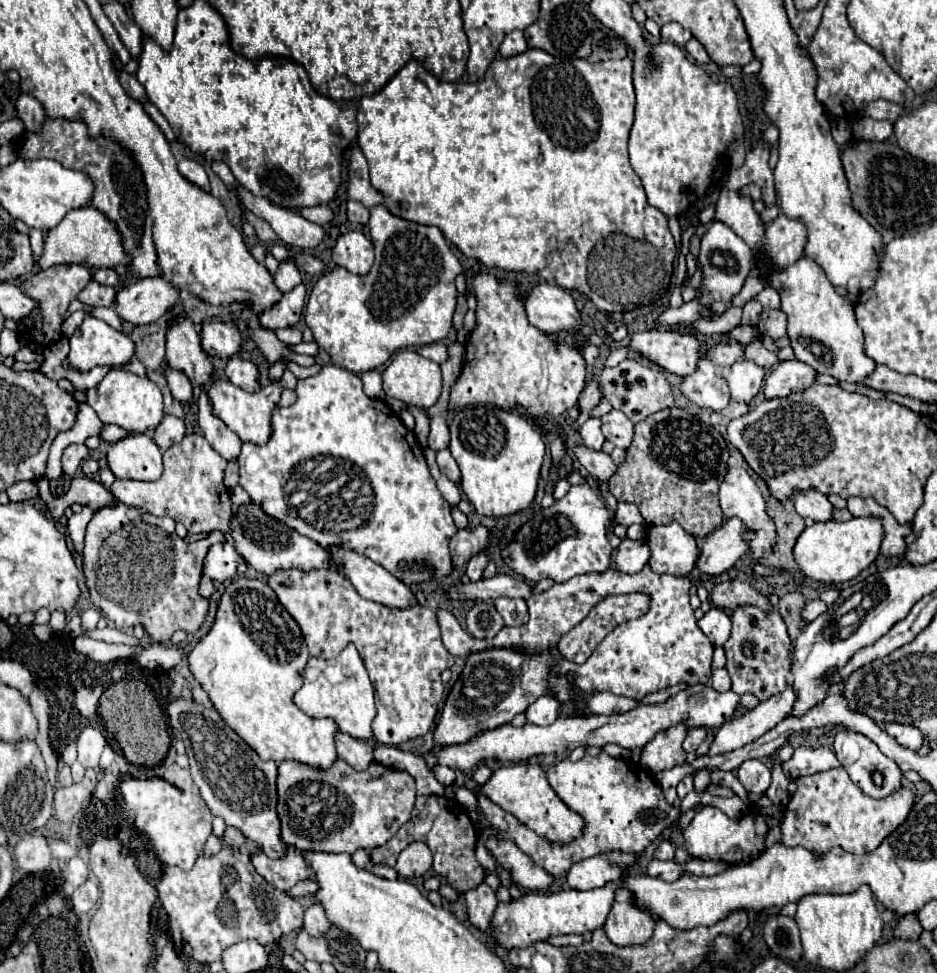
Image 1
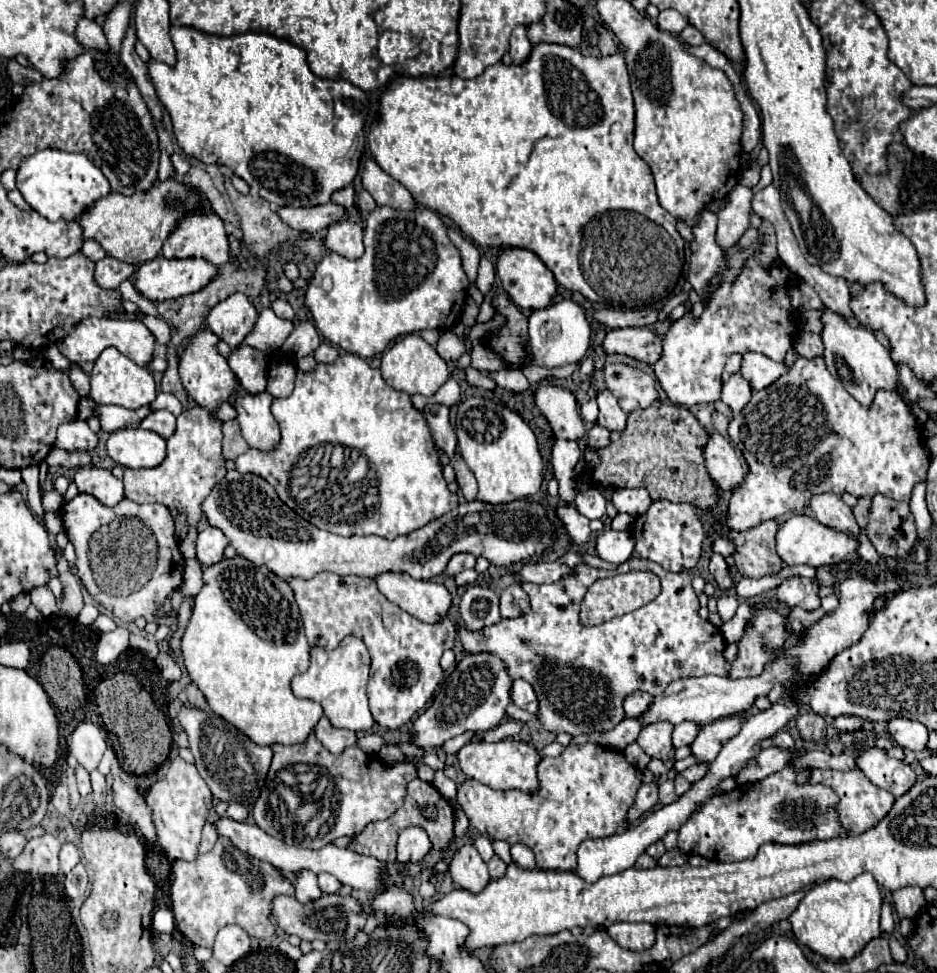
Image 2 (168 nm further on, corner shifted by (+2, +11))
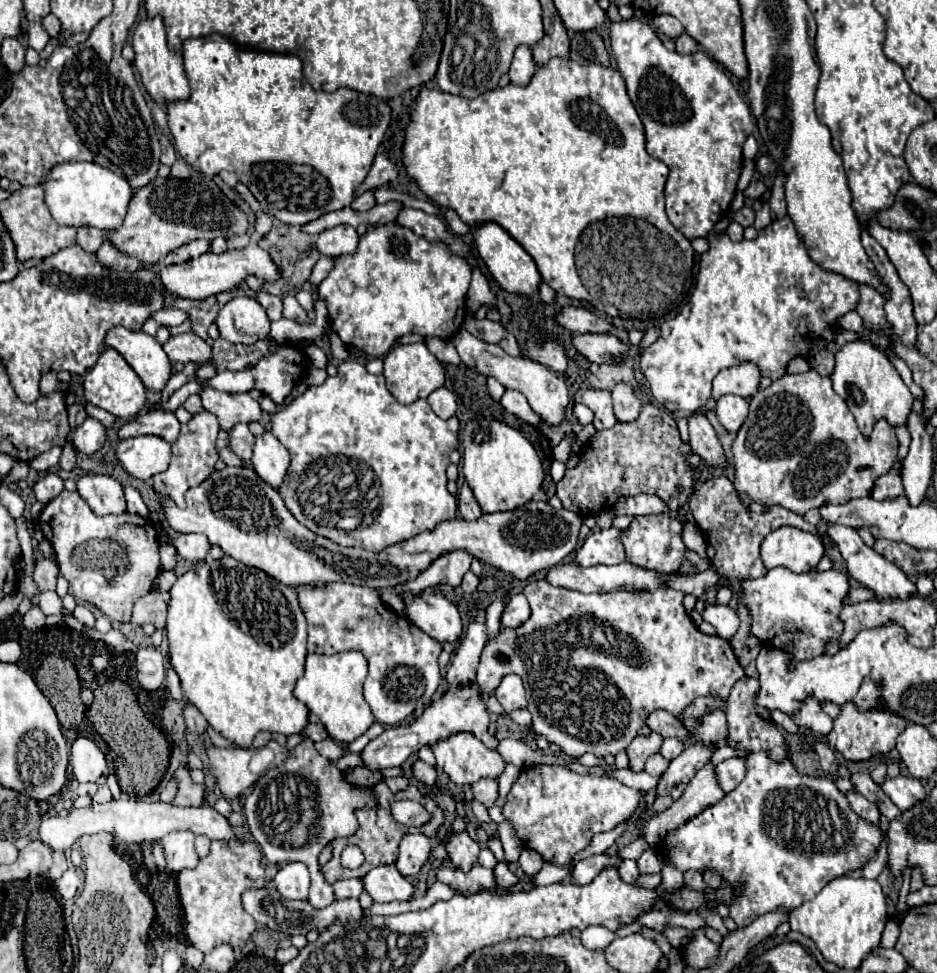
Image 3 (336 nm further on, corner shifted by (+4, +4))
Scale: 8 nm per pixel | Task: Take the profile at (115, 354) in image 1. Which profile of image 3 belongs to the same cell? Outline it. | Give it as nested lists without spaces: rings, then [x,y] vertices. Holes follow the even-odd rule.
[[[116,326],[106,334],[106,344],[124,356],[148,390],[160,392],[168,384],[172,376],[172,362],[156,338],[146,332],[130,332]]]

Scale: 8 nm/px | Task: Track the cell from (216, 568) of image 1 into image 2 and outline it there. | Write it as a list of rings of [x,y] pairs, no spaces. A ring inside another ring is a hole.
[[[208,527],[208,529],[198,533],[198,539],[196,539],[196,557],[200,559],[200,563],[204,567],[216,565],[218,561],[224,559],[224,549],[228,545],[230,543],[226,541],[226,535],[220,529]]]

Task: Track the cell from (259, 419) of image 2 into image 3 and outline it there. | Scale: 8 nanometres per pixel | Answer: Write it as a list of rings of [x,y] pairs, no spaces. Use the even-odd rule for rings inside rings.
[[[266,432],[264,436],[256,438],[254,456],[252,456],[252,468],[256,474],[270,484],[272,488],[280,488],[284,482],[284,476],[288,474],[290,466],[290,454],[288,450],[278,442],[278,438],[272,436],[272,432]]]

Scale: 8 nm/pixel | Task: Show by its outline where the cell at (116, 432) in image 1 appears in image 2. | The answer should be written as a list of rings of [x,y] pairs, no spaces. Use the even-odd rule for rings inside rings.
[[[160,393],[160,395],[154,399],[154,403],[152,403],[150,409],[152,409],[152,411],[168,409],[168,411],[174,413],[176,417],[182,413],[182,405],[180,405],[180,401],[178,401],[174,395],[170,395],[170,393]]]

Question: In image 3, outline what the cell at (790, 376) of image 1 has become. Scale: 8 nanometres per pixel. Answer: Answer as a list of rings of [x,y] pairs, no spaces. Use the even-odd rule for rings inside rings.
[[[750,362],[720,370],[712,382],[712,398],[718,400],[724,394],[750,398],[758,392],[758,382],[760,382],[760,370]]]

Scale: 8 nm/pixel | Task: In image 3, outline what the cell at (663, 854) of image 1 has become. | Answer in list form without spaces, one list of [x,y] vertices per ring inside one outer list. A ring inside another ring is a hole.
[[[646,850],[638,860],[638,870],[640,874],[658,874],[662,870],[662,858],[654,850]]]

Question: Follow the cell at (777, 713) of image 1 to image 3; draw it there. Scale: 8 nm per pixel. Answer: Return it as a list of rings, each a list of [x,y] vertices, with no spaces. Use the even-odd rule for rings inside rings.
[[[694,742],[690,744],[678,758],[674,758],[670,762],[670,766],[666,768],[666,772],[660,776],[658,780],[658,786],[656,786],[656,796],[664,796],[664,794],[670,794],[670,790],[674,786],[680,786],[682,782],[688,784],[694,774],[708,764],[712,756],[712,750],[700,742]]]

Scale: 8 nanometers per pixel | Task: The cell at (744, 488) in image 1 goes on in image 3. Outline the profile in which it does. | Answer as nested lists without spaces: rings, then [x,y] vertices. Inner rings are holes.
[[[694,412],[688,416],[688,430],[690,430],[690,444],[692,450],[704,458],[708,464],[714,466],[726,466],[726,456],[722,452],[720,440],[712,428],[712,424],[708,422],[706,414]]]

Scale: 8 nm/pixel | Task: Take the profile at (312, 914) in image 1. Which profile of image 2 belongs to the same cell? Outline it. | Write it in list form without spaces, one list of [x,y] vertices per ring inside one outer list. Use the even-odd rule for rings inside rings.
[[[310,871],[296,873],[296,885],[294,887],[296,887],[296,899],[302,901],[302,905],[306,905],[306,901],[316,901],[318,897],[322,897],[316,875]]]

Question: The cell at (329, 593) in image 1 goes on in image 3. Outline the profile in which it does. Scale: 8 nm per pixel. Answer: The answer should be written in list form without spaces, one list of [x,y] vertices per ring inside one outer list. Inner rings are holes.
[[[334,582],[324,586],[300,586],[300,608],[308,620],[308,652],[338,654],[358,650],[366,656],[370,672],[364,682],[364,698],[374,718],[384,726],[396,726],[414,714],[422,702],[428,706],[440,684],[438,656],[442,644],[416,628],[406,616],[388,608],[376,590]]]

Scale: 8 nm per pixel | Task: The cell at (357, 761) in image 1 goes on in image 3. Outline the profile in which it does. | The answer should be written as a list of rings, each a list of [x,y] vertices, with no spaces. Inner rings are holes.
[[[310,722],[310,724],[306,724],[306,728],[304,728],[304,734],[306,734],[310,740],[314,740],[314,742],[320,742],[320,740],[326,736],[324,728],[322,728],[320,724],[316,724],[316,722]]]

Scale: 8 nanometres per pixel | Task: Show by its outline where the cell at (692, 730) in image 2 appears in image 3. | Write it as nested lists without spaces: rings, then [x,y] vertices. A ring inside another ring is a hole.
[[[666,738],[662,742],[662,748],[660,748],[660,754],[666,758],[666,760],[674,760],[678,754],[682,754],[684,750],[684,742],[680,742],[678,738]]]

